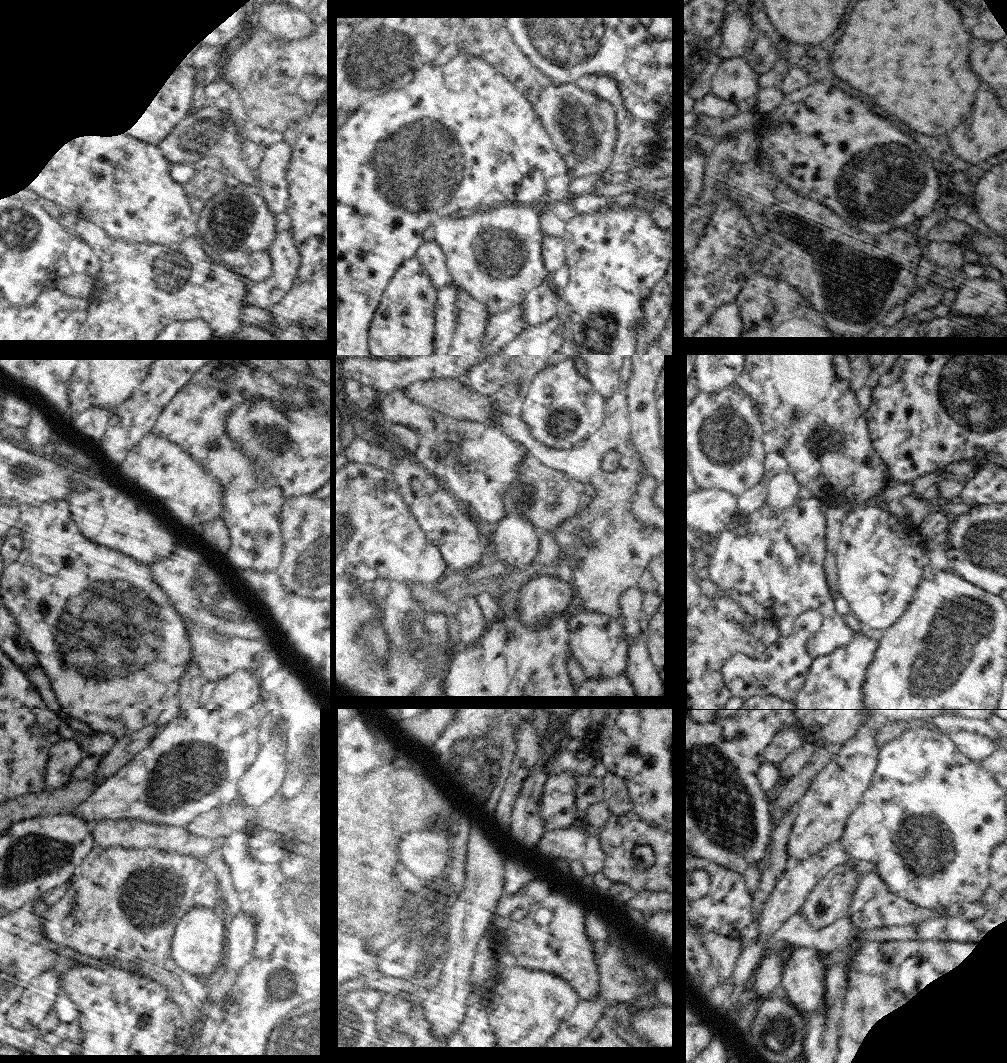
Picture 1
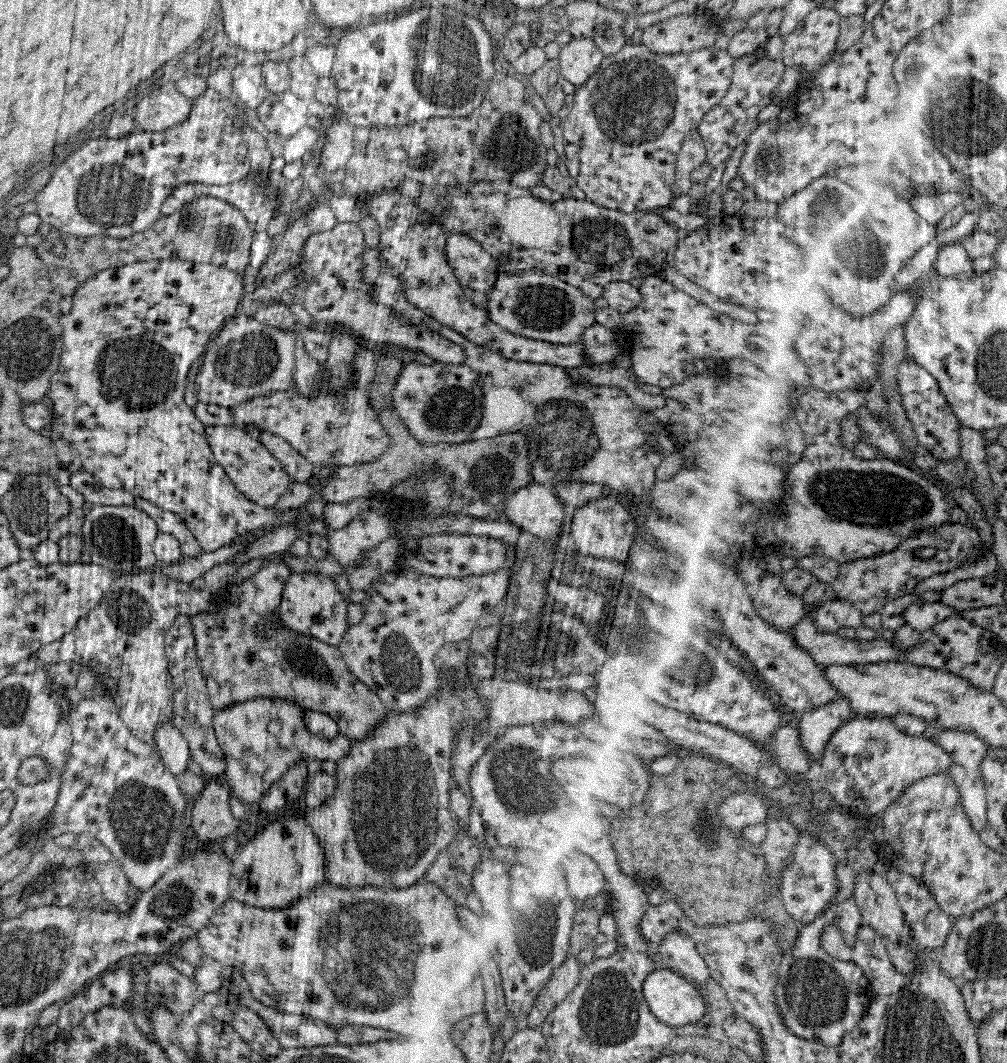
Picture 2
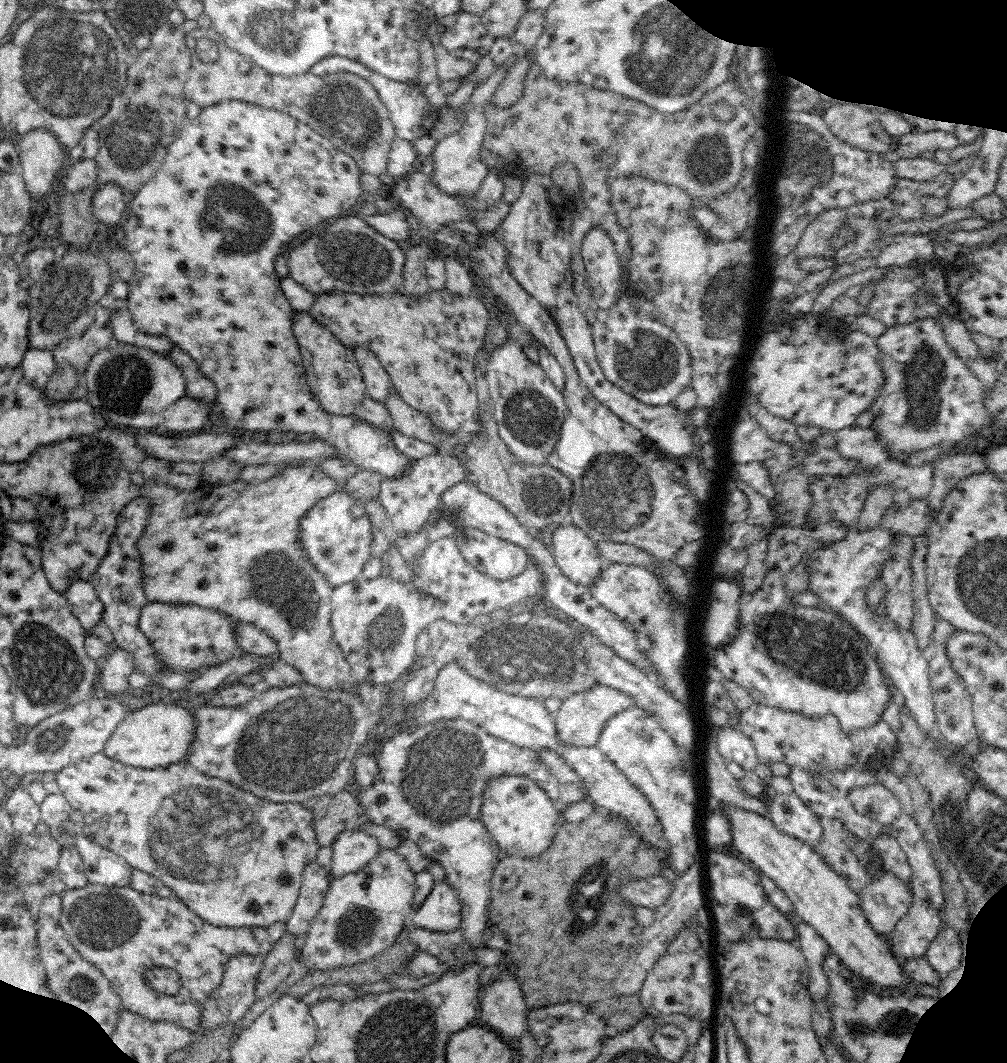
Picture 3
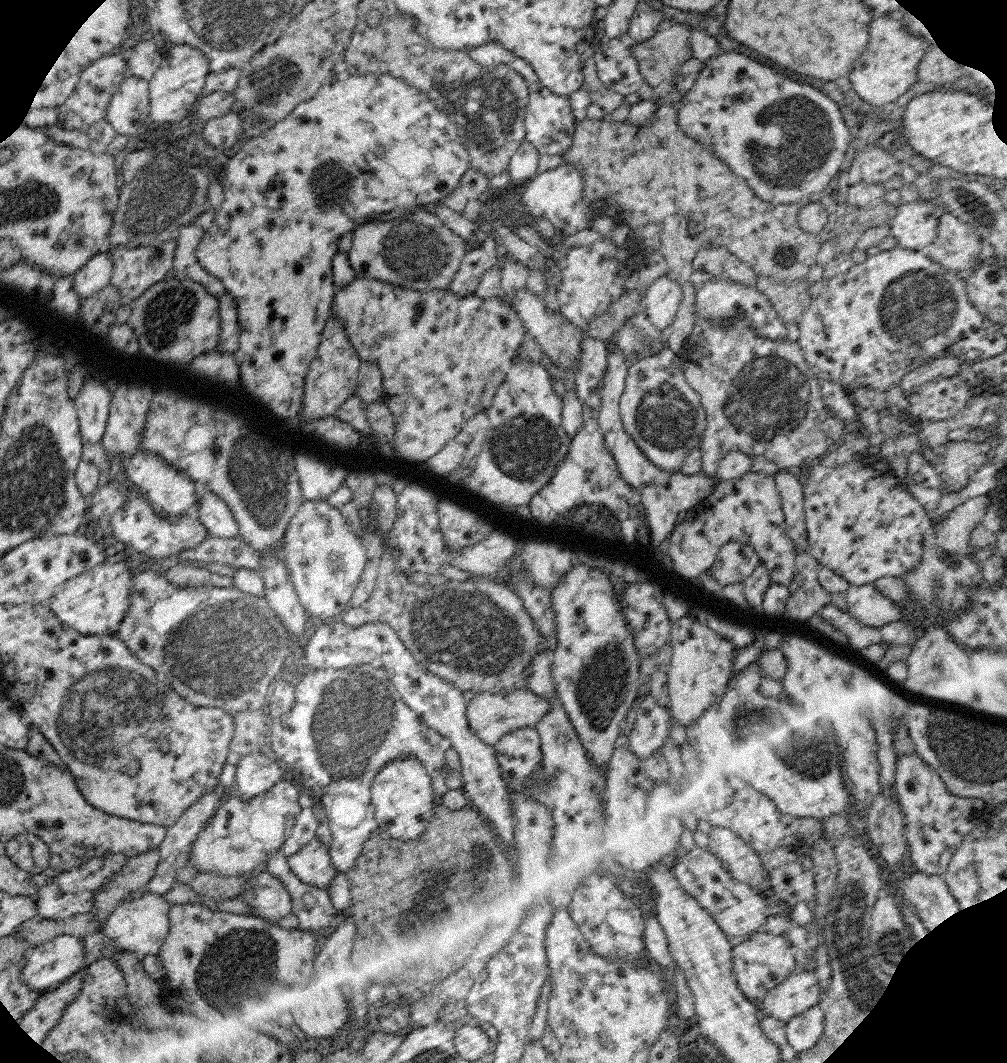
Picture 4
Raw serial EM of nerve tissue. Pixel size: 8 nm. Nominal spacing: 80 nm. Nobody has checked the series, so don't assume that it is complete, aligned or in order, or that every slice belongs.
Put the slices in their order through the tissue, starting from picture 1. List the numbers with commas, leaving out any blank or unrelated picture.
1, 2, 3, 4

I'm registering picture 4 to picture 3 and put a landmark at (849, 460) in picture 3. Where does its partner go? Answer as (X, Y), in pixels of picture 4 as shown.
(848, 619)

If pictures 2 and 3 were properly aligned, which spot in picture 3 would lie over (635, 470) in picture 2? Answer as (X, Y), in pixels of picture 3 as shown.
(668, 543)

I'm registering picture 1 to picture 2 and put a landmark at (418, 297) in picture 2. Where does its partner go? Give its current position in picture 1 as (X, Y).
(645, 349)

